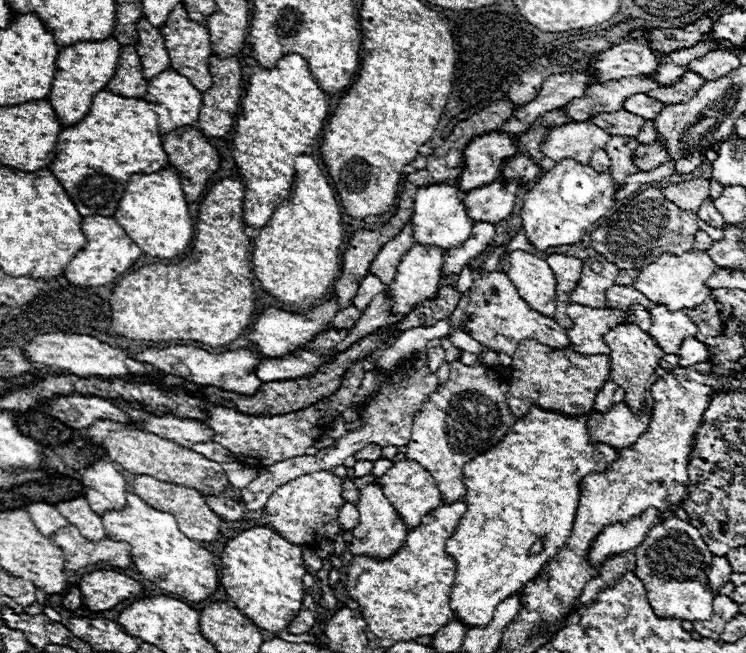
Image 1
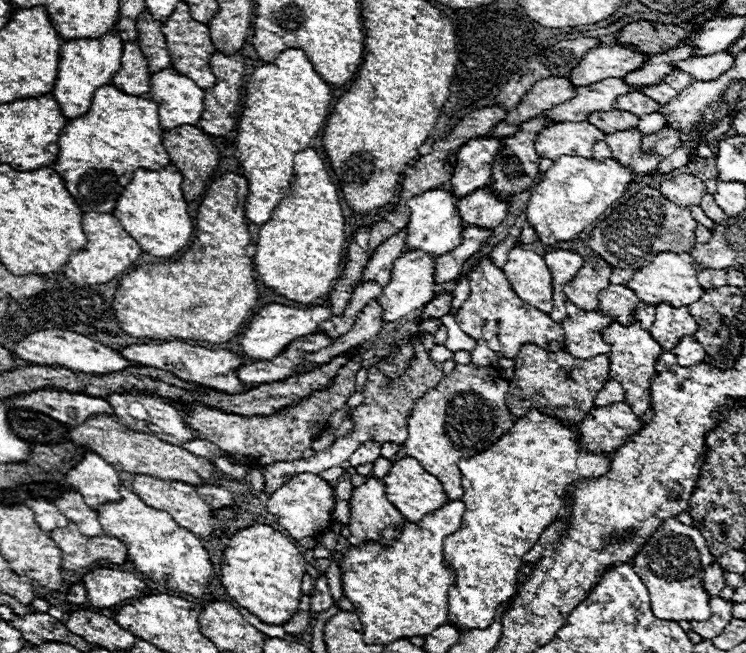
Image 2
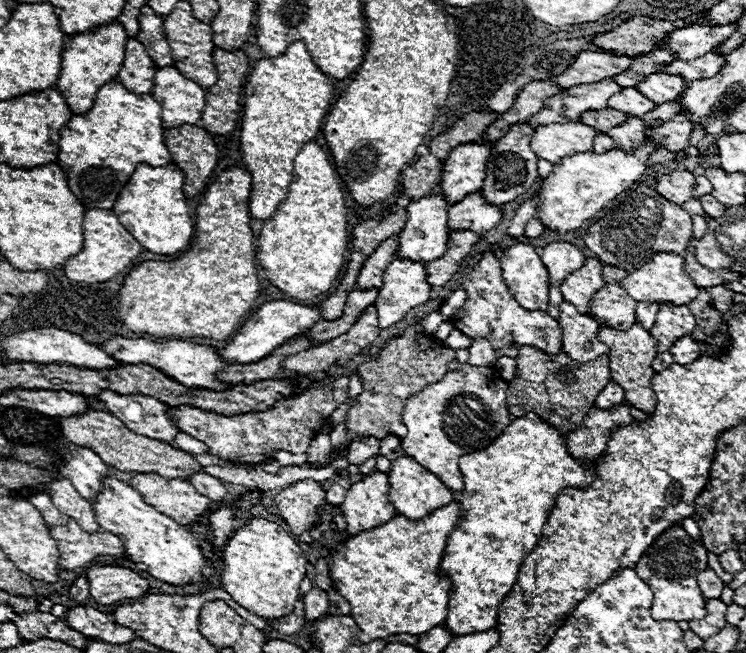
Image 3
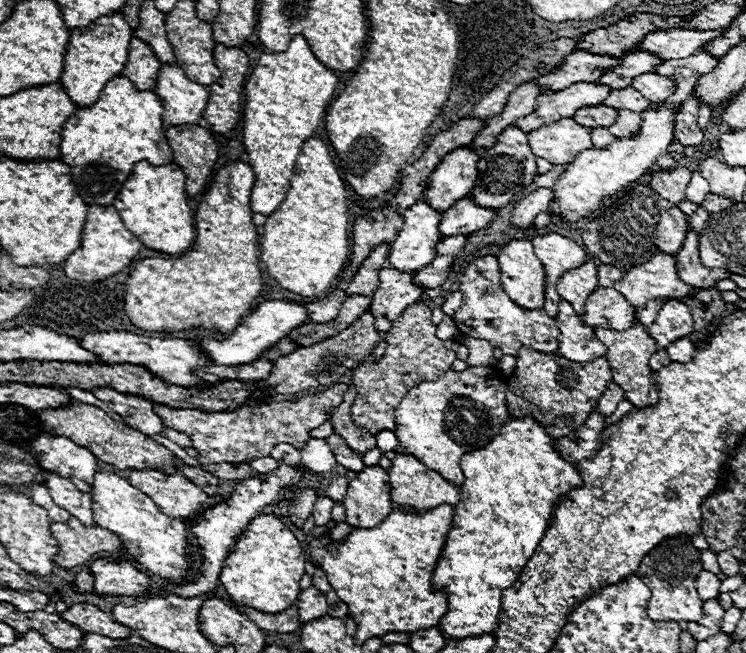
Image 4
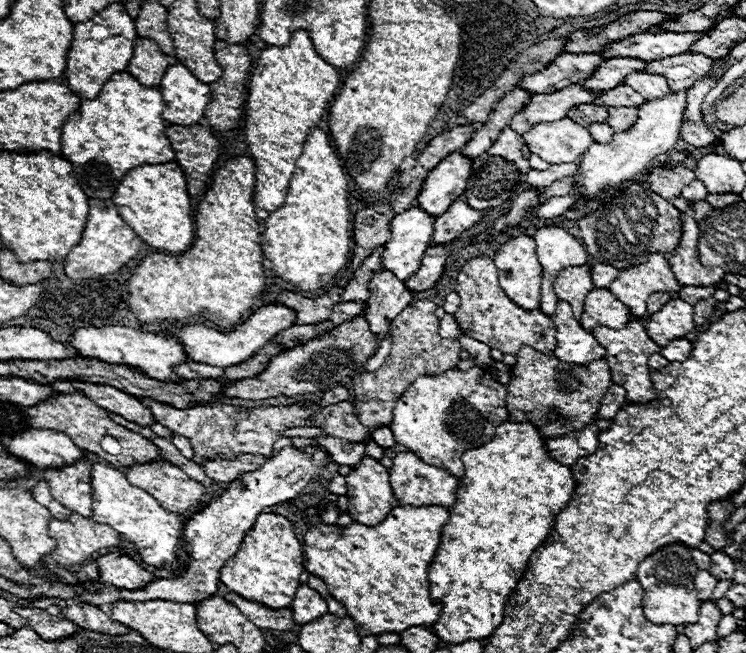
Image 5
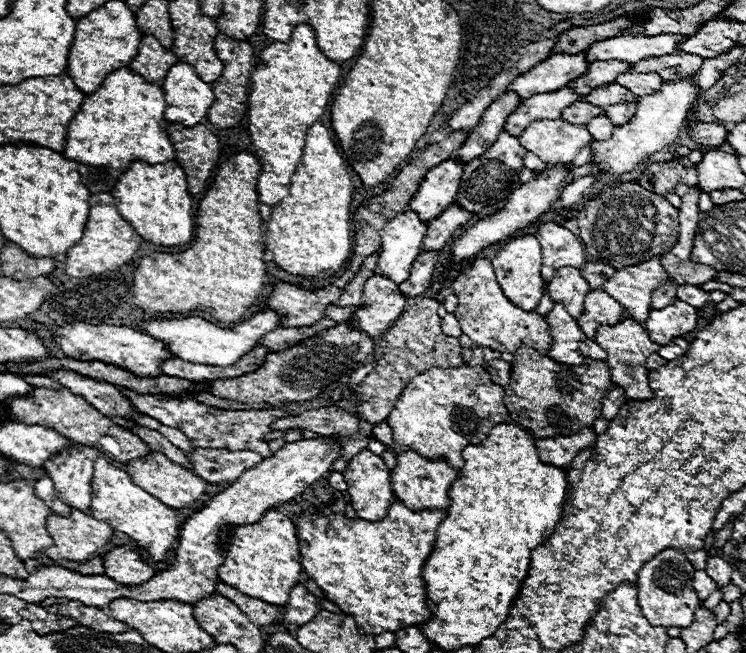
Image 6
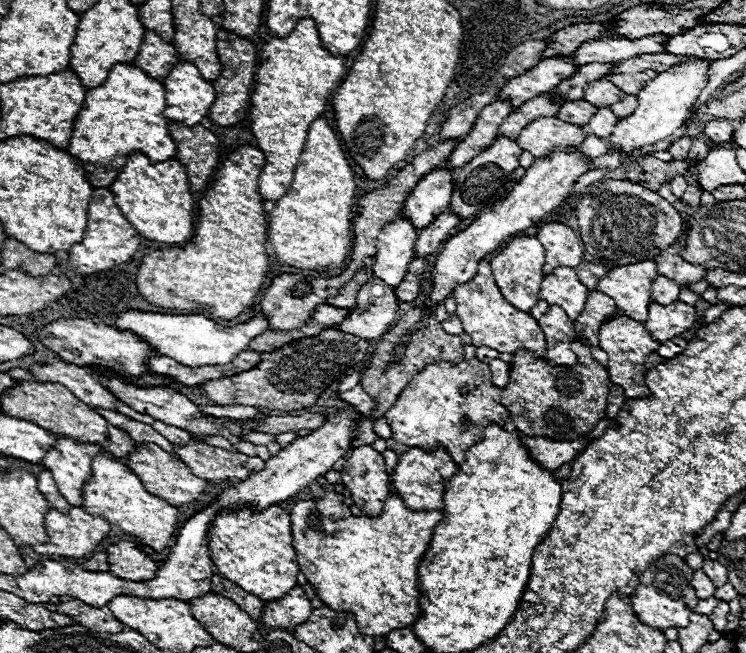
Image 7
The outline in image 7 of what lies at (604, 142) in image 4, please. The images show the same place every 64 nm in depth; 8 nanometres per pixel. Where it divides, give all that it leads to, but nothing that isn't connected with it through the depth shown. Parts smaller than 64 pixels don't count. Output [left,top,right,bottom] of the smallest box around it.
[588,108,618,138]

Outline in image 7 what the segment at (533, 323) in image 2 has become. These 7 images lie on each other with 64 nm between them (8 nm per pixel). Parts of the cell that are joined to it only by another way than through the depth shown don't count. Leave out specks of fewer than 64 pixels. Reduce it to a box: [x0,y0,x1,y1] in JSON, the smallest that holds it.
[452,260,546,358]

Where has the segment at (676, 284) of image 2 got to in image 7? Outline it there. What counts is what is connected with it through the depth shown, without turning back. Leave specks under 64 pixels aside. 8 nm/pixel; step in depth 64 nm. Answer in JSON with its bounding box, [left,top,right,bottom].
[596,260,656,322]

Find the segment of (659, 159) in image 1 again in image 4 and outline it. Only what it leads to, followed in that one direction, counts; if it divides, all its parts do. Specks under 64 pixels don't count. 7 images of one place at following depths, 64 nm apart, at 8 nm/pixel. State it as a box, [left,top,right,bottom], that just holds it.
[674,94,704,146]

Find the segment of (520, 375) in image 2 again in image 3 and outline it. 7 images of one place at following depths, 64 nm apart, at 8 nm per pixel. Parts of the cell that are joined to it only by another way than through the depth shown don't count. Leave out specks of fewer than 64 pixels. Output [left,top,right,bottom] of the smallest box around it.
[508,346,612,434]

